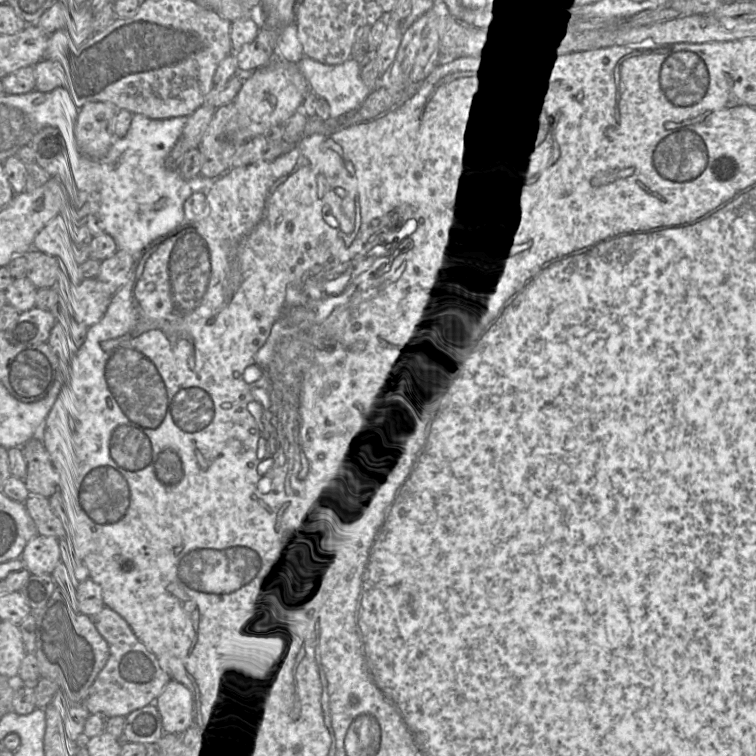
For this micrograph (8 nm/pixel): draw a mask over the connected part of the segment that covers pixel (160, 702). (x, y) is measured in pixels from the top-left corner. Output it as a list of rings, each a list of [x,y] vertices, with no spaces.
[[[170,680],[154,702],[166,733],[181,733],[197,727],[197,709],[191,691]]]

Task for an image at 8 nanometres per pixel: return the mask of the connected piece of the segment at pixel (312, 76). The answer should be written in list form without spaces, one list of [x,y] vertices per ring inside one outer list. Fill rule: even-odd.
[[[303,57],[297,67],[305,77],[310,91],[325,101],[330,109],[330,116],[341,117],[356,110],[370,94],[371,89],[363,82],[360,76],[361,67],[359,61],[349,59],[338,65],[325,64],[309,57]]]

